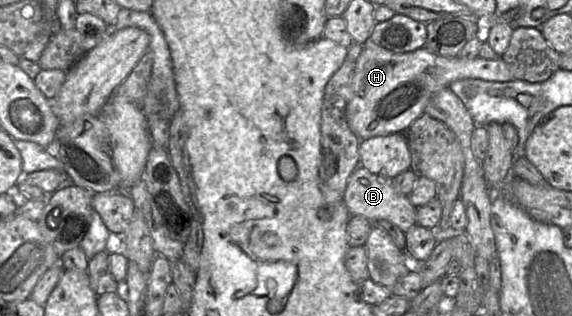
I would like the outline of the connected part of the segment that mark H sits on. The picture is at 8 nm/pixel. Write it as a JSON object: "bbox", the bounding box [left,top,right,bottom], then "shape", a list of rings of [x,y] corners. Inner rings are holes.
{"bbox":[346,40,514,140],"shape":[[[368,40],[356,61],[346,118],[360,140],[392,133],[404,133],[425,112],[429,100],[440,90],[466,78],[506,82],[514,80],[506,63],[498,57],[447,58],[425,48],[395,53]]]}

